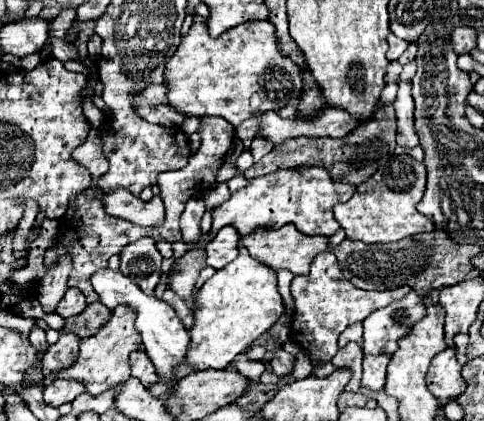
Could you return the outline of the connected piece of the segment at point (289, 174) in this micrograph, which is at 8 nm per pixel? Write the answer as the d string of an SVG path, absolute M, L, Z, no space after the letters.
M308 167L304 171L276 171L262 175L258 179L250 179L246 187L232 193L228 201L212 209L212 237L224 225L234 225L240 235L248 235L254 227L282 227L286 223L294 223L298 231L304 235L334 235L340 225L334 219L332 207L340 201L348 201L354 195L356 187L350 183L342 183L332 179L330 171L324 167Z

